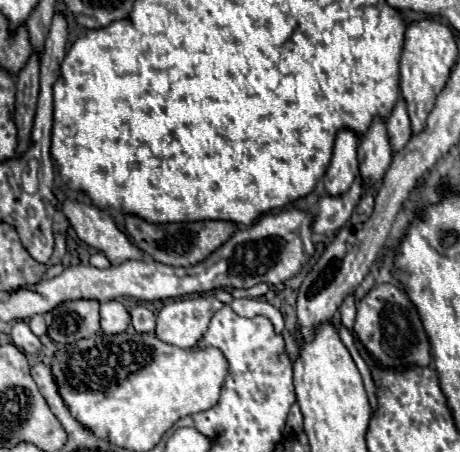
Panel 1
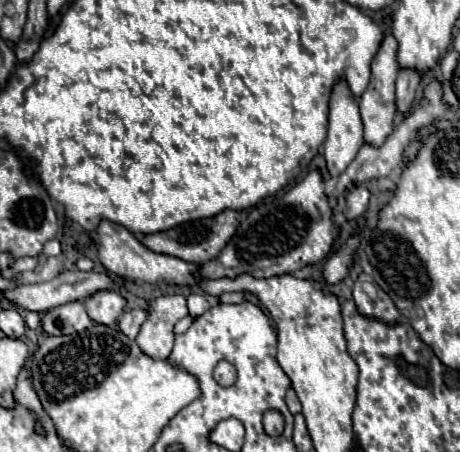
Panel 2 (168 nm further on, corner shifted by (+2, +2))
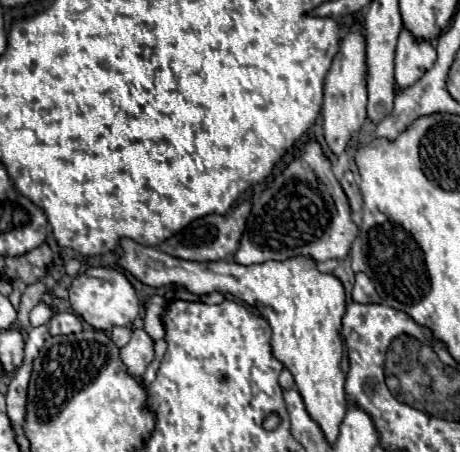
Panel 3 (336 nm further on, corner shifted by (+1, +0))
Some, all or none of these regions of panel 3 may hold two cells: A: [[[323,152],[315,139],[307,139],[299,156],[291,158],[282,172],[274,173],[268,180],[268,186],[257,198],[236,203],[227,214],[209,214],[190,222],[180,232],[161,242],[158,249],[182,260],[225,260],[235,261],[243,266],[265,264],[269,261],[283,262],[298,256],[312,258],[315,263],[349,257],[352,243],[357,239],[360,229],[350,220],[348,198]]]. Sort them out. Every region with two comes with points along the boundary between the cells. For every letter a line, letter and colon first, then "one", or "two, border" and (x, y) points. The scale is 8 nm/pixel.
A: two, border (251, 200), (245, 227), (239, 238), (237, 249), (231, 258), (232, 260)

